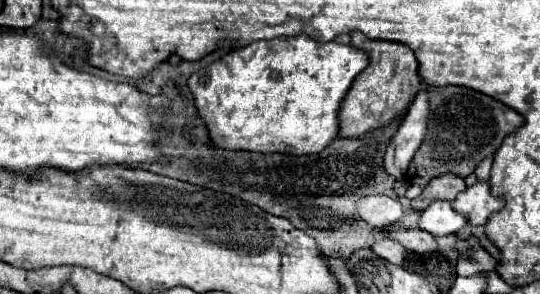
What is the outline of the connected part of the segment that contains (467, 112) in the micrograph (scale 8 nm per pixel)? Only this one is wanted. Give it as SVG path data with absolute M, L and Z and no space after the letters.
M430 86L426 88L426 94L430 104L428 134L410 162L406 174L410 184L426 186L432 178L444 174L454 174L460 178L470 176L486 156L494 156L498 152L508 134L516 132L524 124L524 118L516 110L470 88Z

